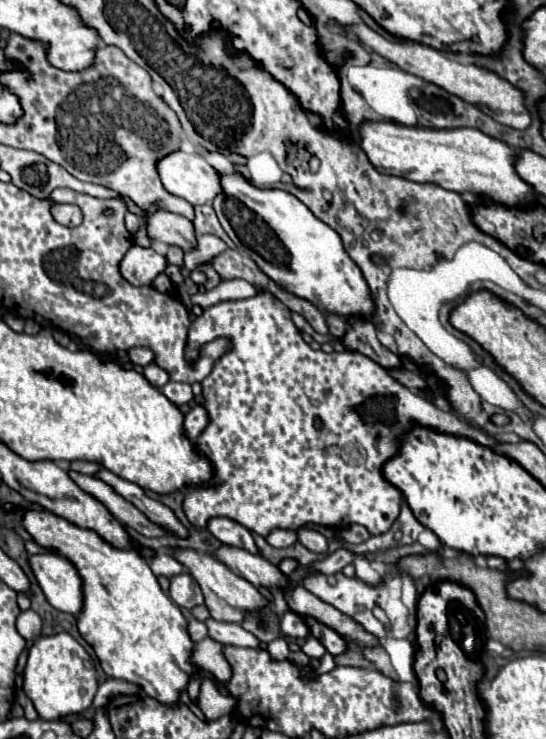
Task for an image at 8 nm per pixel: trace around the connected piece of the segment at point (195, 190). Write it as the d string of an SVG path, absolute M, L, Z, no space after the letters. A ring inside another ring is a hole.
M174 152L160 160L158 172L164 188L170 194L188 200L192 206L212 204L218 194L224 194L220 172L200 154Z

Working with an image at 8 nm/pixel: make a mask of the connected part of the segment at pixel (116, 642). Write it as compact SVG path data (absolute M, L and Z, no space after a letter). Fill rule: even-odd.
M34 508L22 510L22 526L38 546L68 558L78 570L82 578L78 632L94 648L102 670L110 678L138 684L150 698L176 704L180 690L186 690L190 672L194 672L188 664L192 640L182 610L160 588L158 578L138 550L118 550L96 532Z

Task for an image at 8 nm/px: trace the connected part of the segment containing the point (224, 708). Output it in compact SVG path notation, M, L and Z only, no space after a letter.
M204 680L202 688L200 688L200 698L198 698L198 706L202 710L202 714L206 716L206 720L218 720L222 716L228 716L234 712L236 708L236 700L232 696L224 696L214 680Z

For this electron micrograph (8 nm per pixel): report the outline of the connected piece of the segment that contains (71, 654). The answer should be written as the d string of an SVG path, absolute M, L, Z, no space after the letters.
M52 634L52 636L40 636L34 640L34 644L28 650L28 664L24 668L24 694L34 702L34 708L38 710L42 720L54 720L66 714L78 714L92 706L94 694L96 694L98 682L96 682L96 670L90 654L68 634Z

